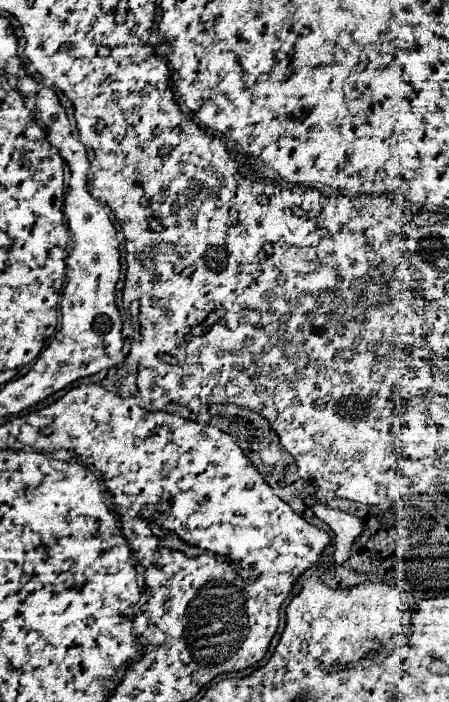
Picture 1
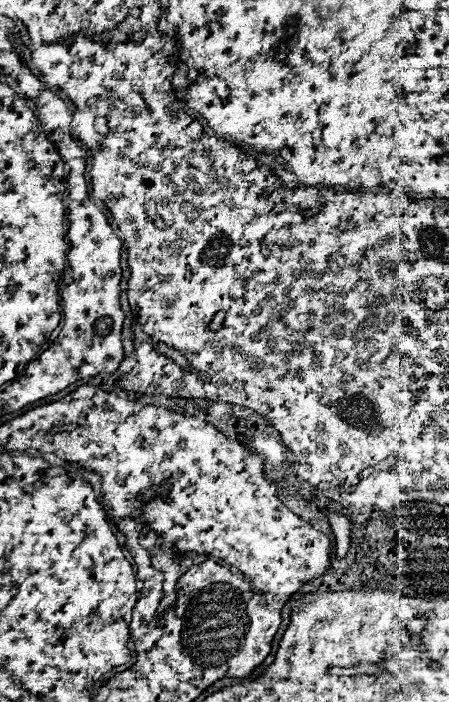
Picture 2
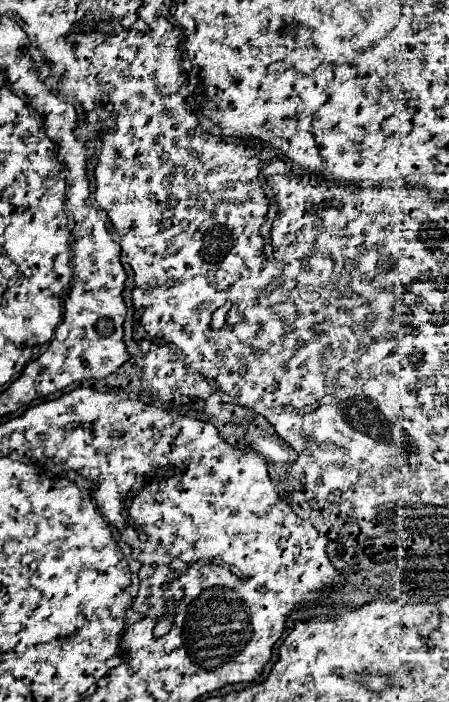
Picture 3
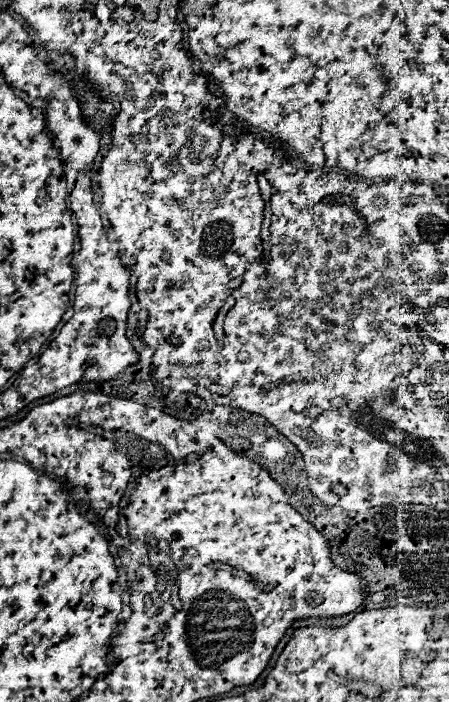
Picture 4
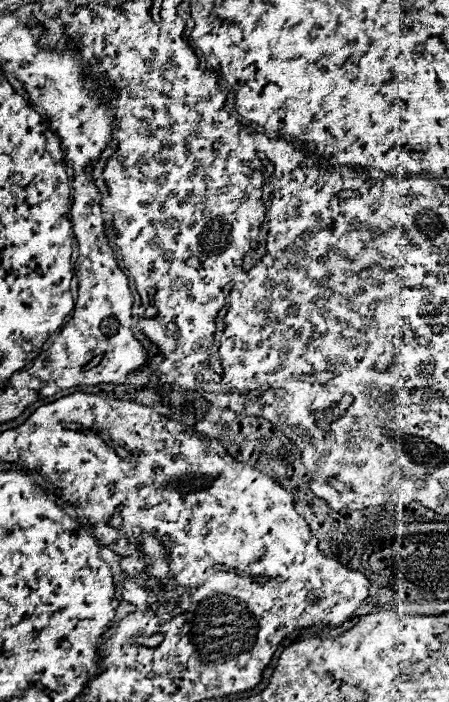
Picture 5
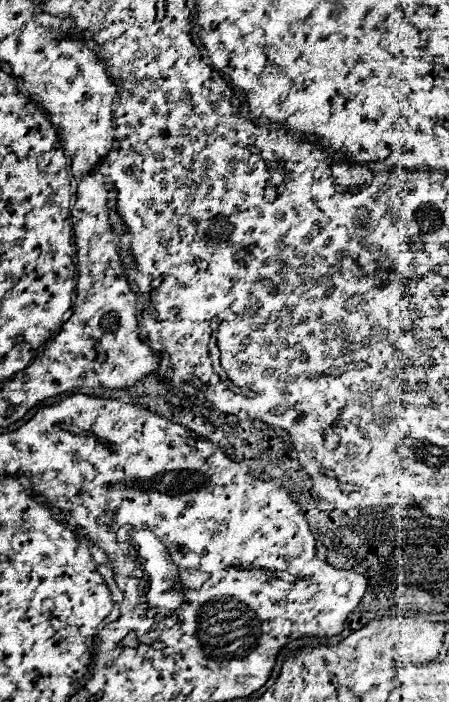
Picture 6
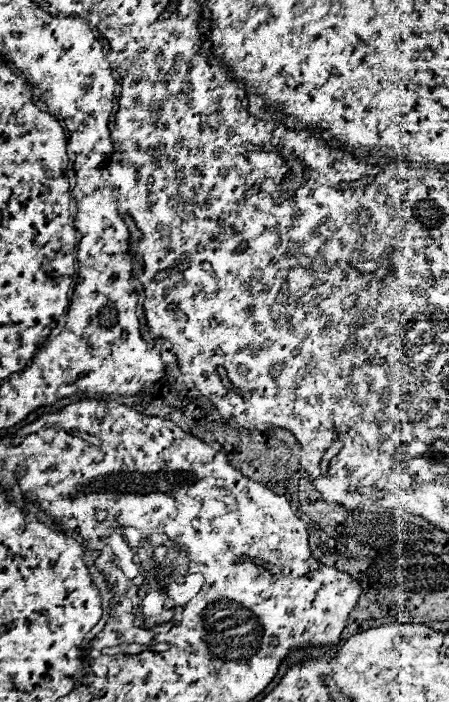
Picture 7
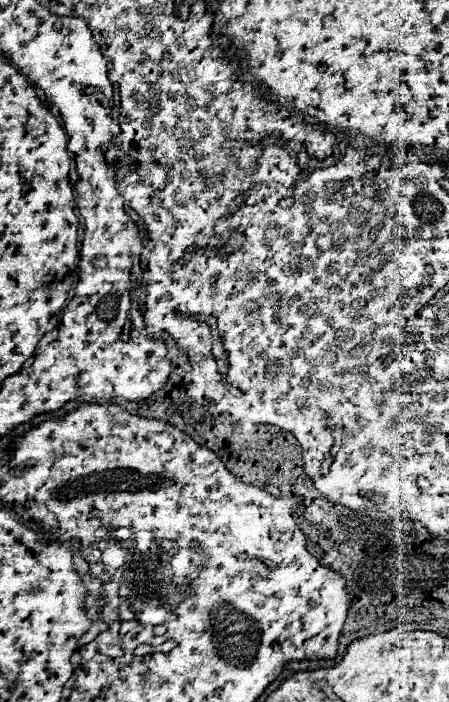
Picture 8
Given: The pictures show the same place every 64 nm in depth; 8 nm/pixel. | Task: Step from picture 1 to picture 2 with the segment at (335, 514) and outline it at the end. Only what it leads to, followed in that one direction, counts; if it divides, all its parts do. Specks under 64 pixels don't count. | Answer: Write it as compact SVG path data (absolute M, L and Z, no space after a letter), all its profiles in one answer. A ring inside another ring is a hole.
M328 514L328 520L332 524L332 532L336 534L336 556L344 558L350 546L350 532L352 532L352 522L344 516L338 514Z

